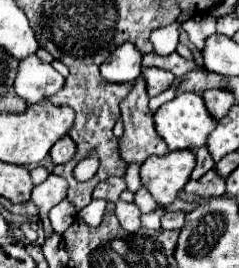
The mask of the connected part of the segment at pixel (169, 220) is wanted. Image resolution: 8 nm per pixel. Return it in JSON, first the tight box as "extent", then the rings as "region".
{"extent":[161,210,185,230],"region":[[[175,210],[175,212],[167,212],[161,218],[161,228],[163,230],[173,230],[173,228],[181,228],[185,222],[185,212],[183,210]]]}

